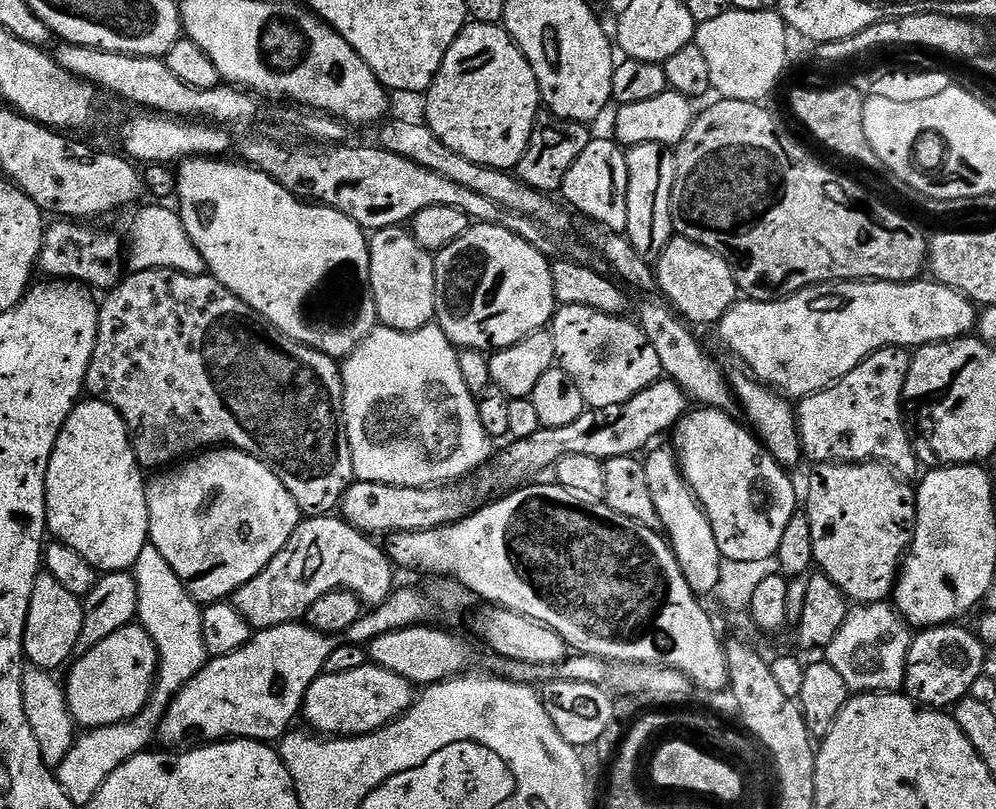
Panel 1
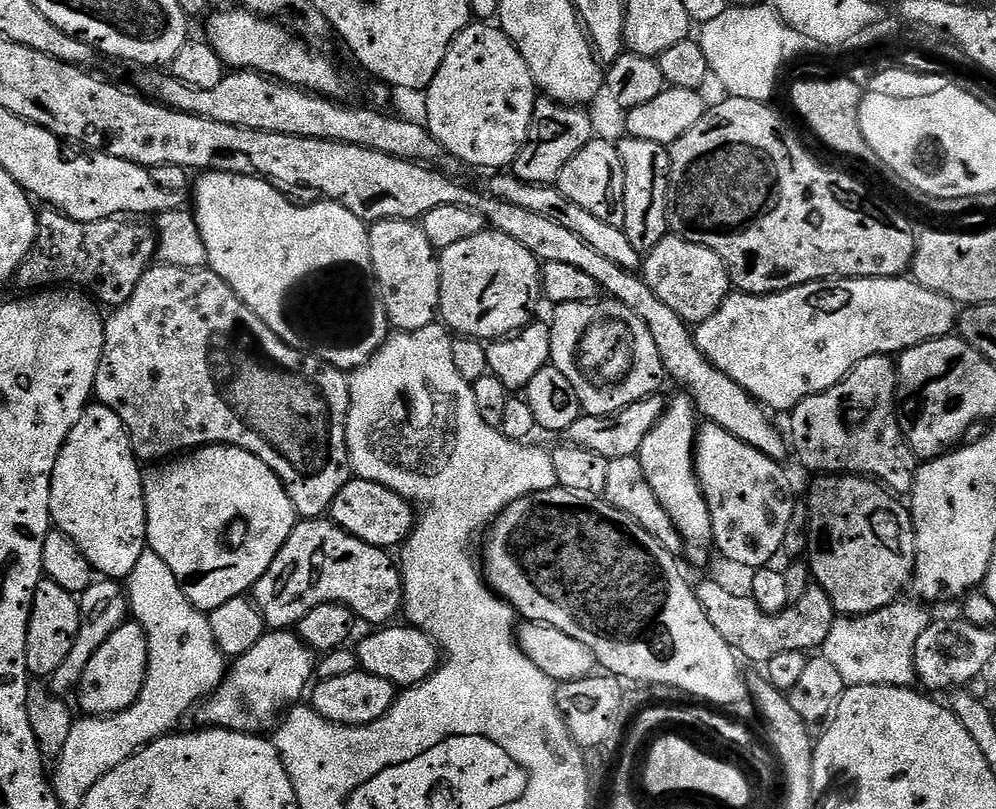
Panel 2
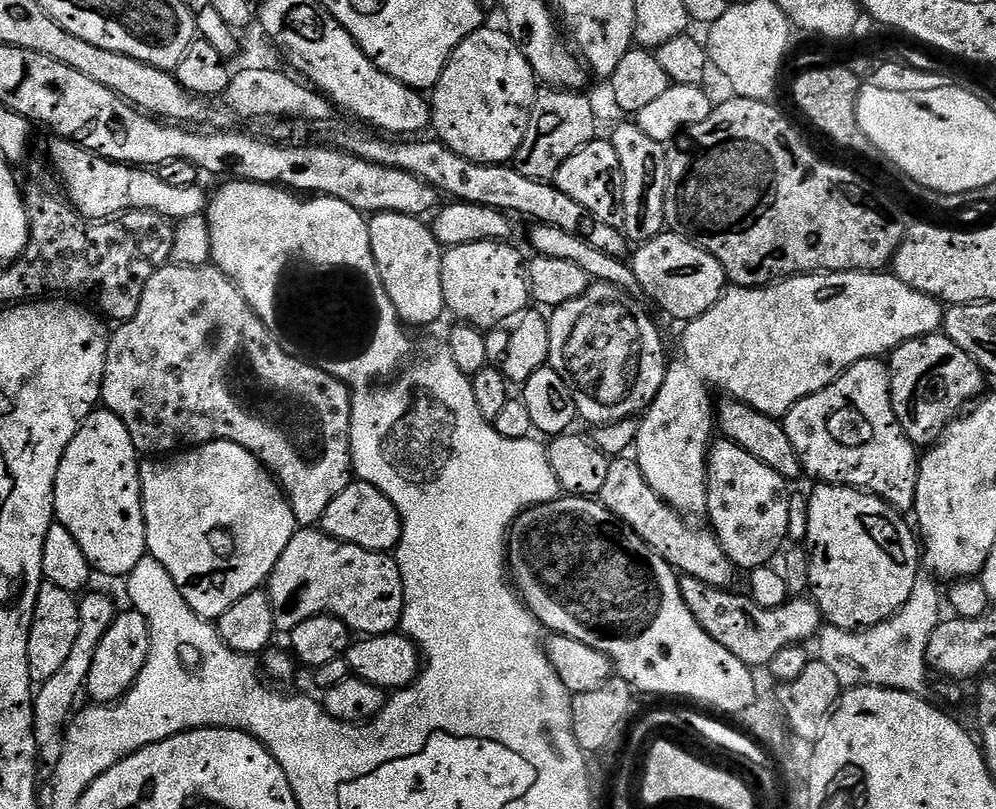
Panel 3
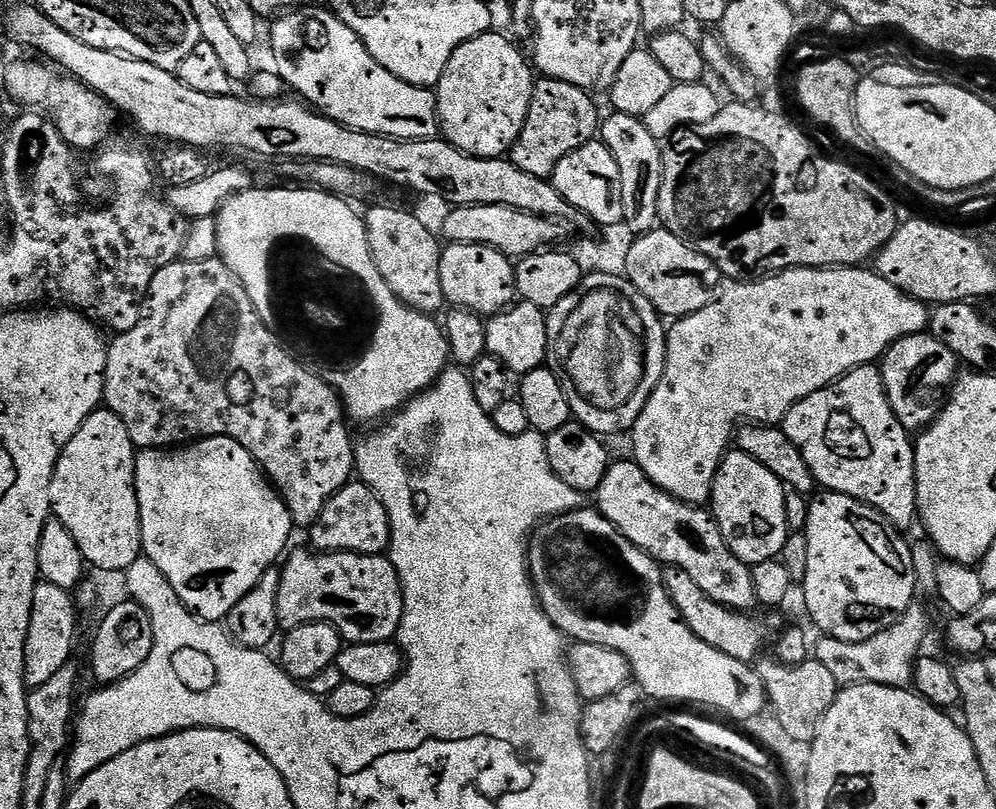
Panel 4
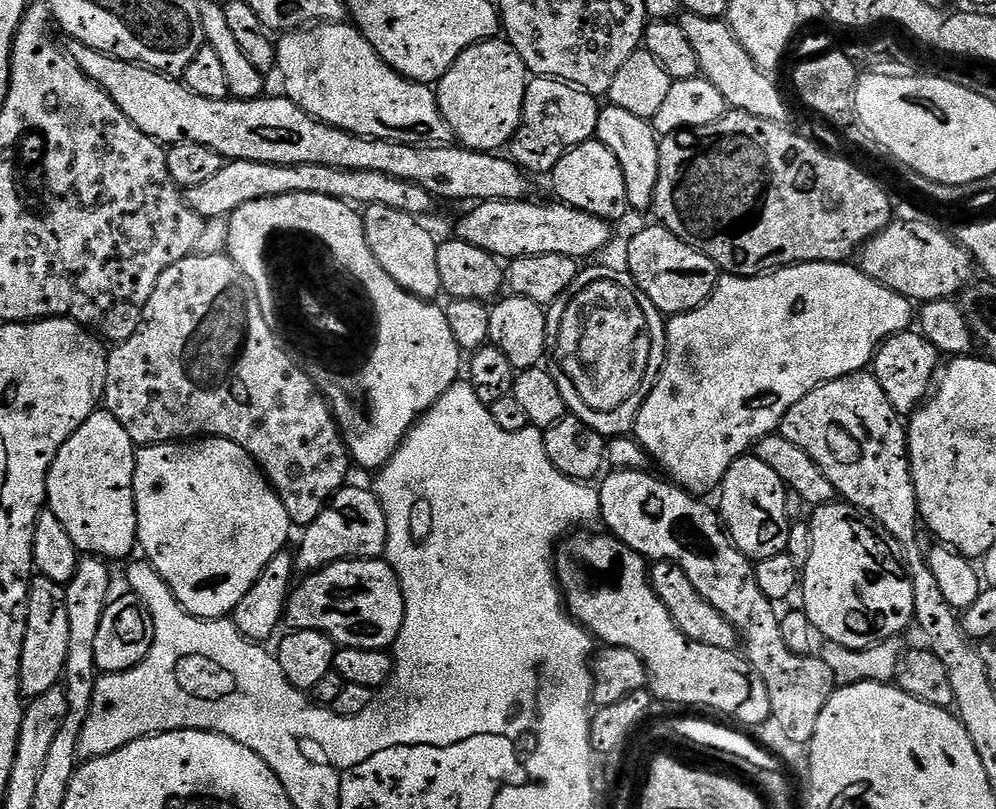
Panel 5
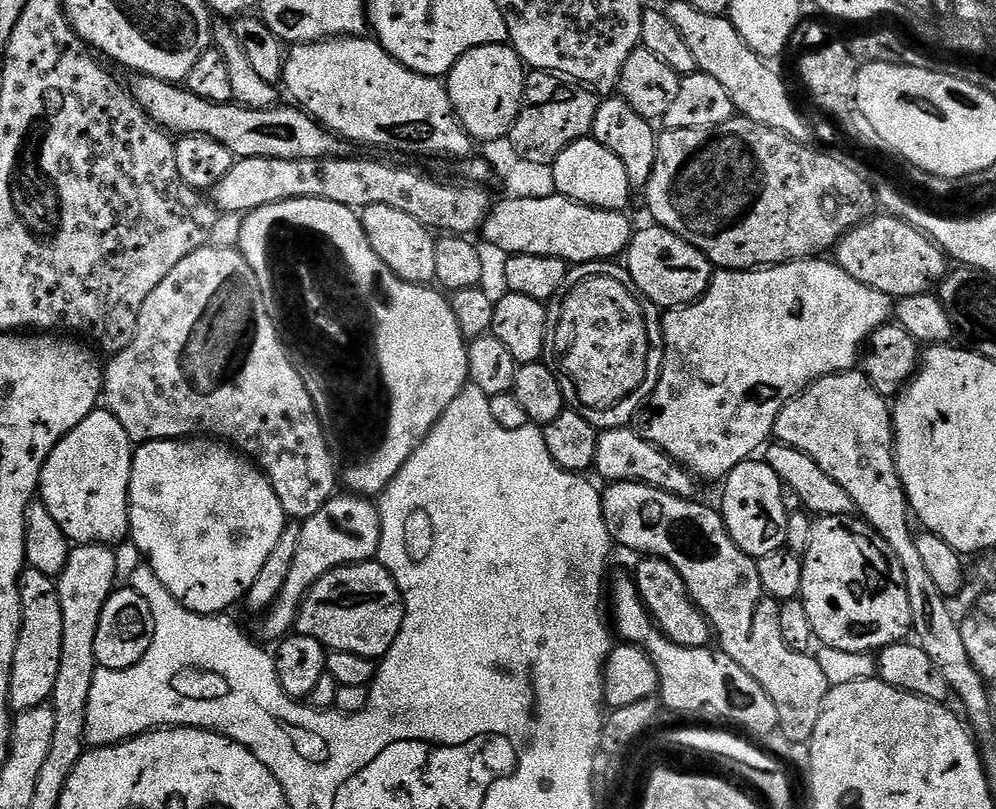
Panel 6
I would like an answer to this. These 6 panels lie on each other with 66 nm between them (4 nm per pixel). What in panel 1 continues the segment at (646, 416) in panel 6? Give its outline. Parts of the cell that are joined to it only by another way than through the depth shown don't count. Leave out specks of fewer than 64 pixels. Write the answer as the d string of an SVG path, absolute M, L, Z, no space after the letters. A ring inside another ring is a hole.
M921 278L912 280L909 284L895 284L885 280L845 280L834 284L815 284L812 288L803 288L801 292L795 292L792 296L786 297L785 300L750 300L741 299L734 307L721 318L718 325L720 331L720 340L741 360L743 367L761 384L766 384L770 388L775 388L777 392L789 398L803 398L813 396L815 392L821 392L832 387L846 374L853 372L859 364L870 354L874 354L883 348L906 348L915 350L922 348L926 344L941 344L943 340L959 340L967 337L968 332L977 327L978 308L972 301L968 300L958 290L954 290L945 284L937 284L935 279ZM671 447L655 448L647 453L644 469L646 482L650 482L650 498L654 498L654 510L658 510L660 528L668 543L672 545L672 552L676 555L676 561L690 590L695 592L697 597L711 597L718 586L722 561L718 542L714 539L714 530L700 503L696 501L692 488L680 473L675 451Z

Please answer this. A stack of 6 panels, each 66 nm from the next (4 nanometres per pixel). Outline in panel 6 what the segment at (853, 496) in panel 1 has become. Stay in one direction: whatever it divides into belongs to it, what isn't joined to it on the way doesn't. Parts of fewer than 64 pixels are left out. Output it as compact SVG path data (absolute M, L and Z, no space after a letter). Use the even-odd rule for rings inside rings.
M856 514L815 517L810 530L810 546L802 559L804 569L799 599L804 601L806 615L810 617L814 634L821 645L836 650L872 654L909 639L912 615L904 571L894 550L890 550L890 542L875 532L867 520Z

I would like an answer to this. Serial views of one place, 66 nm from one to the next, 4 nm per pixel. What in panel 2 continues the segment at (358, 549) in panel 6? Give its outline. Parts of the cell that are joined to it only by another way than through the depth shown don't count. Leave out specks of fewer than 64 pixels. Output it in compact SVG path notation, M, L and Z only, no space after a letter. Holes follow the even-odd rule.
M353 478L346 482L346 486L342 486L342 490L338 490L338 498L334 498L330 509L330 519L333 524L346 530L346 534L375 548L392 550L392 547L395 549L408 539L416 527L418 516L414 505L394 490L378 482Z

